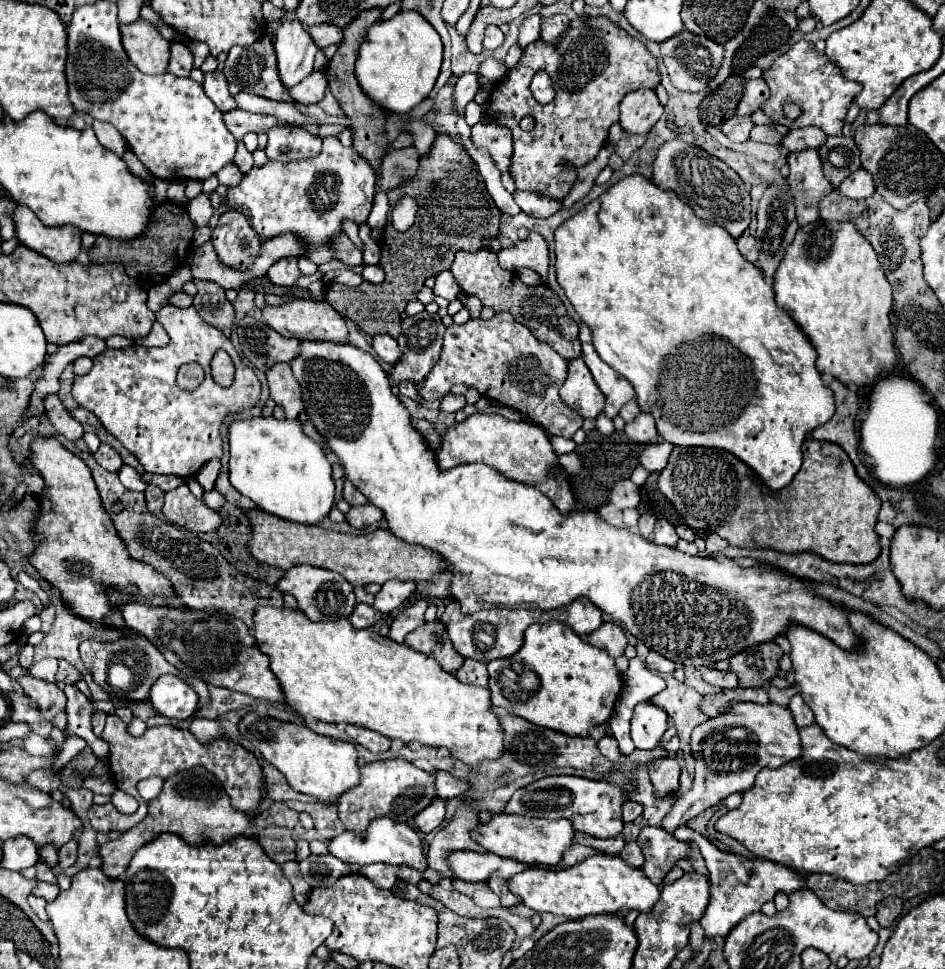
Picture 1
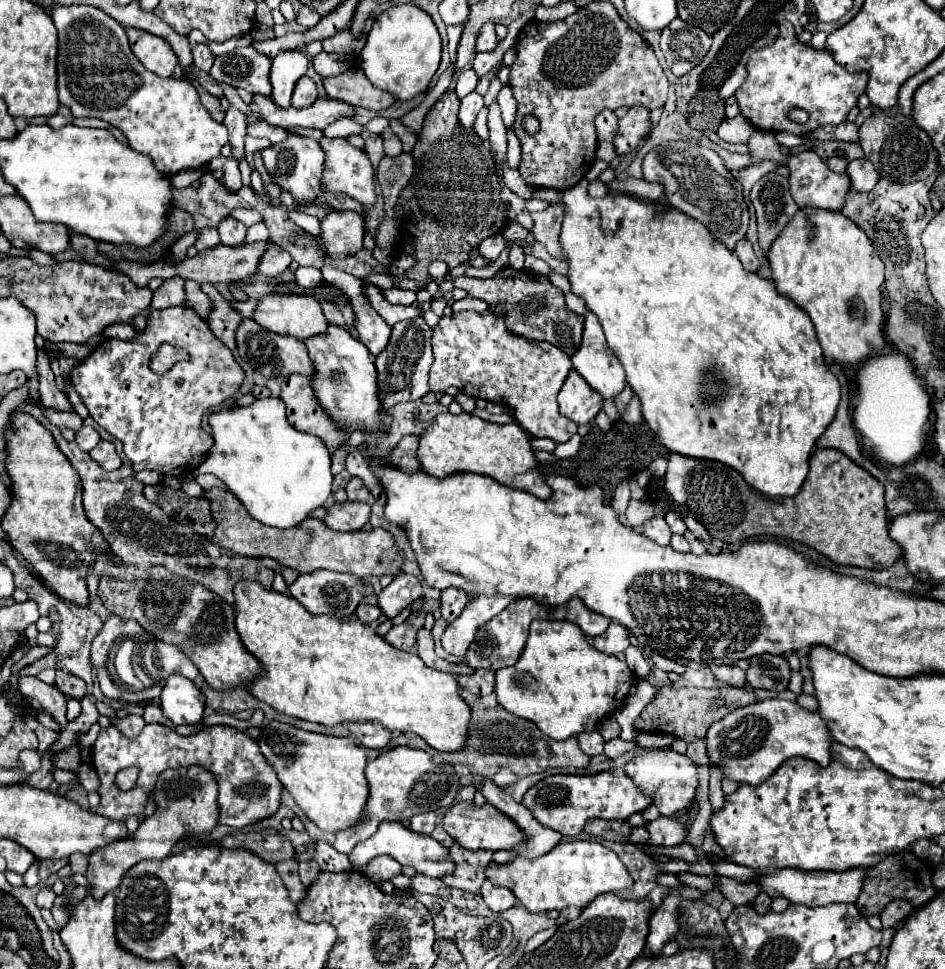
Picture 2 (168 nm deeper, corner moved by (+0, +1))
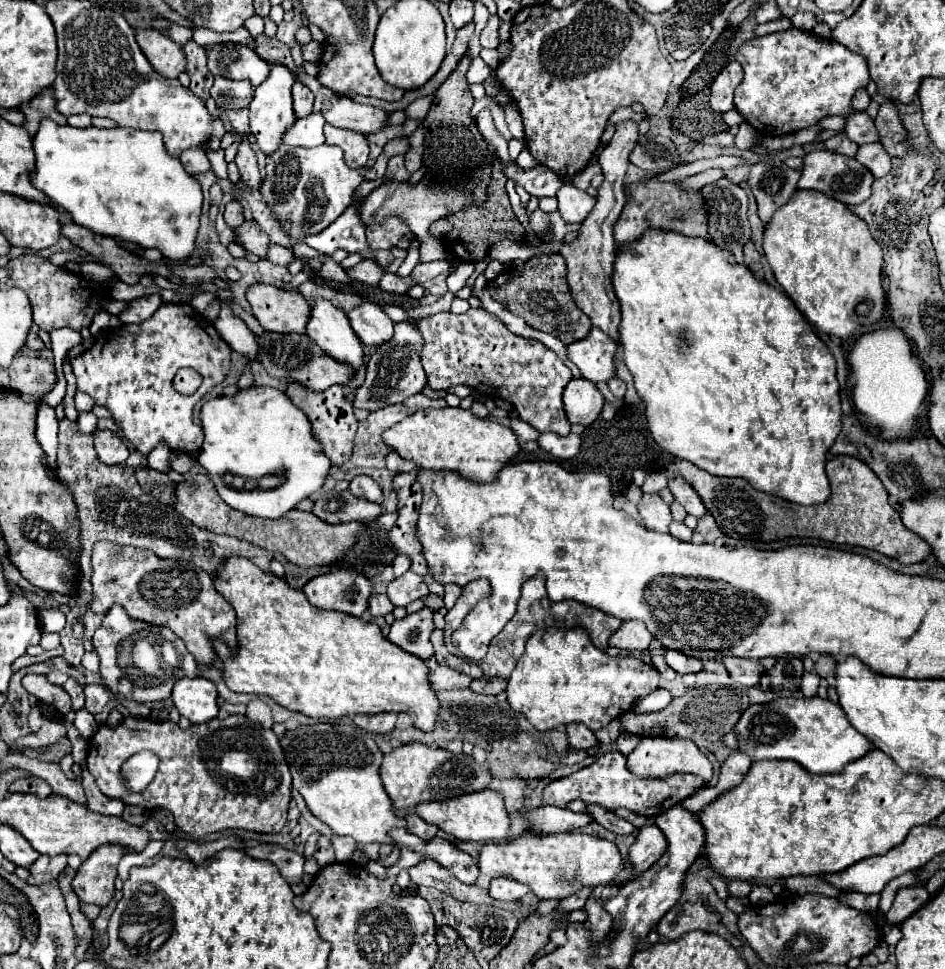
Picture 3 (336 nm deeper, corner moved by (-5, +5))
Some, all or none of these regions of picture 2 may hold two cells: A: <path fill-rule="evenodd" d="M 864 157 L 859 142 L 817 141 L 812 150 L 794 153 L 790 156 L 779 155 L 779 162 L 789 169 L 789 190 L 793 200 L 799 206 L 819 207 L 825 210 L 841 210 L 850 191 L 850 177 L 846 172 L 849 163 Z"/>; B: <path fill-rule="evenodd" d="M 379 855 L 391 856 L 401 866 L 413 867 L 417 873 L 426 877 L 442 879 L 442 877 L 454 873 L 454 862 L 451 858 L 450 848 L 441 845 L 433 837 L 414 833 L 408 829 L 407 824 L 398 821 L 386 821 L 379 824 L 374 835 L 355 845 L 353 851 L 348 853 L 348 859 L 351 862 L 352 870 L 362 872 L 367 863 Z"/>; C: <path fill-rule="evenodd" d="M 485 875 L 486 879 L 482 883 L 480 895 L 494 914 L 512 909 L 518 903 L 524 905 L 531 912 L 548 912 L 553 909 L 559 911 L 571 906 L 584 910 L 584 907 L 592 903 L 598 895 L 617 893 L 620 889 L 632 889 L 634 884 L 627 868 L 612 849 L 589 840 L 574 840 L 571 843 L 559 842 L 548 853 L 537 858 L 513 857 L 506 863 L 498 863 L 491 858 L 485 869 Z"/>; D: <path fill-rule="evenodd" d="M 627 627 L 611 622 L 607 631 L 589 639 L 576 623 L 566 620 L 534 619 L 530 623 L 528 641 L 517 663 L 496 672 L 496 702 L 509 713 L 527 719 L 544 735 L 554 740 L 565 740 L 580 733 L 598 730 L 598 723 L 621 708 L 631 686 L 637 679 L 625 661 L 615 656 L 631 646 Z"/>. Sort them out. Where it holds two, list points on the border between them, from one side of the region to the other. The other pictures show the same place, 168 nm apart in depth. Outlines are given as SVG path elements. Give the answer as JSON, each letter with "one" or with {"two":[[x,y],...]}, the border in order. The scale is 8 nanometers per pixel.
{"A":{"two":[[811,150],[832,170],[845,172]]},"B":"one","C":{"two":[[486,877],[494,884],[506,886],[519,902]]},"D":{"two":[[591,639],[590,643],[598,650],[614,655]]}}

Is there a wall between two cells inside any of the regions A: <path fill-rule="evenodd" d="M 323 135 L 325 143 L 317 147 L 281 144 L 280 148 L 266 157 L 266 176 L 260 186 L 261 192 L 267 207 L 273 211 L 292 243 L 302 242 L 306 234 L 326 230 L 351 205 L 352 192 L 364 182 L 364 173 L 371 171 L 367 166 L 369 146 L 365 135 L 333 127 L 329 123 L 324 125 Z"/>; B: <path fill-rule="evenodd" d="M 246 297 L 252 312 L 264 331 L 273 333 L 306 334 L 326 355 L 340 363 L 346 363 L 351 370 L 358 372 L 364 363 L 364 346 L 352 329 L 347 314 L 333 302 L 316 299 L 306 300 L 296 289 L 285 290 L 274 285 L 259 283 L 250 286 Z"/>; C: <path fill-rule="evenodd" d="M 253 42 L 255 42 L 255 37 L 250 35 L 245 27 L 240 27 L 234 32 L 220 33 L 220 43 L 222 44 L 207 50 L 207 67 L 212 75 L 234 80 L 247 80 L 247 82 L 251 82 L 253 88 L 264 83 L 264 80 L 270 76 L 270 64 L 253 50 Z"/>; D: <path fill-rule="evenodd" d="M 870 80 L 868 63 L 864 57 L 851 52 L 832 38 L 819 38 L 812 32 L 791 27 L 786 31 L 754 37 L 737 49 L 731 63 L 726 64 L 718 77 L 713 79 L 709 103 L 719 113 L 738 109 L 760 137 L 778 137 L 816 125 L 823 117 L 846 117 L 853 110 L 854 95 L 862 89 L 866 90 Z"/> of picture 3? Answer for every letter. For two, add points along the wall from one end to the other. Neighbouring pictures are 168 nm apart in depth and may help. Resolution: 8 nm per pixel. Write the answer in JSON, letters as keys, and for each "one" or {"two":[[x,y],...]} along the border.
{"A":{"two":[[325,143],[336,145],[341,150],[343,161],[348,166],[352,168],[366,166]]},"B":{"two":[[310,301],[310,313],[305,333]]},"C":{"two":[[222,44],[233,41],[251,45]]},"D":{"two":[[733,59],[742,70],[742,78],[735,87],[733,96],[733,105],[735,107]]}}

